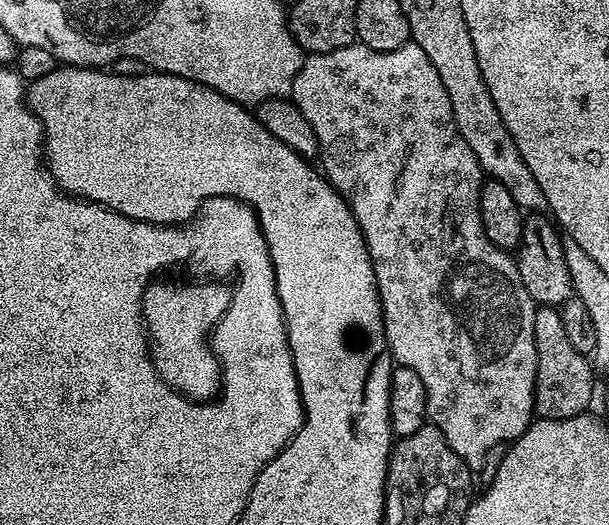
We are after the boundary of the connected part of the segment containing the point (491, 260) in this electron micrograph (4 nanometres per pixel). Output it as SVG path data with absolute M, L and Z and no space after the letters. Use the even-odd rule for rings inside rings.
M355 41L348 47L328 53L307 54L302 60L300 73L296 73L290 95L292 102L300 109L300 113L304 113L308 125L312 125L316 133L321 170L330 180L330 184L340 192L343 201L349 205L362 231L362 238L366 241L370 263L374 267L374 286L382 302L382 320L391 356L401 366L416 369L416 373L420 373L420 381L424 381L424 389L428 393L426 414L429 422L438 427L440 433L444 433L448 445L471 469L481 468L492 445L513 443L530 428L535 418L534 382L538 372L534 340L536 304L528 289L524 289L524 281L520 281L517 262L507 252L492 245L492 241L488 241L488 233L480 217L484 172L476 161L476 153L468 149L468 141L464 141L456 125L452 101L444 89L444 81L440 81L440 73L436 73L436 65L428 61L428 53L424 53L424 49L420 49L420 45L413 41L405 43L395 51L373 51Z

